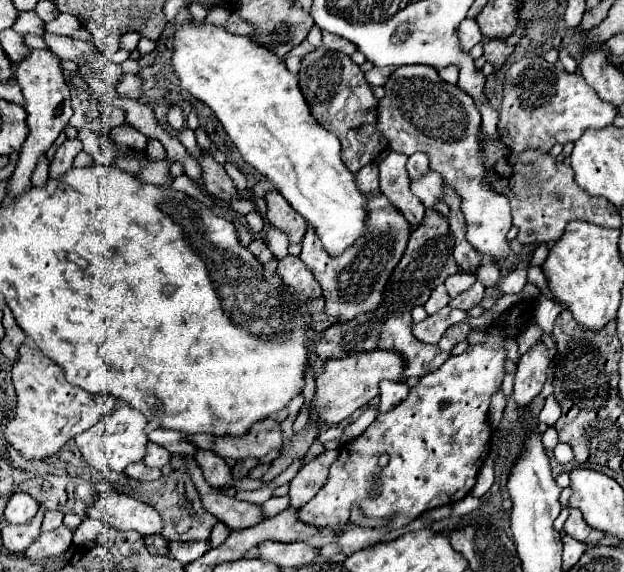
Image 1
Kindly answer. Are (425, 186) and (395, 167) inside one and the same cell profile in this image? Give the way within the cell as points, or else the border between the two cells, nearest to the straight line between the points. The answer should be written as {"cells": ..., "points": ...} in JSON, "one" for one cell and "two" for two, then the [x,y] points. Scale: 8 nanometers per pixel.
{"cells":"two","points":[[411,182],[412,193],[414,193],[414,195],[418,197],[418,199],[420,199],[420,201],[427,208]]}

